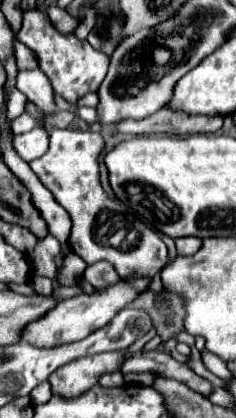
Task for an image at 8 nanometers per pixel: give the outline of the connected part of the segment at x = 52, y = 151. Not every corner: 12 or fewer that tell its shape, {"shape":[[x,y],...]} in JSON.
{"shape":[[49,131],[31,169],[69,213],[69,245],[121,277],[169,261],[99,183],[99,133]]}

